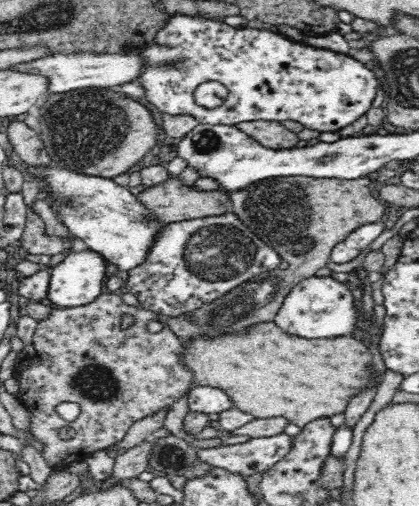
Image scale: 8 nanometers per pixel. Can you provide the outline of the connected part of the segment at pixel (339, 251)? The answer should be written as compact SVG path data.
M385 219L376 220L374 223L358 227L349 233L341 242L335 243L329 255L332 263L348 263L360 255L360 251L378 237L383 231Z

